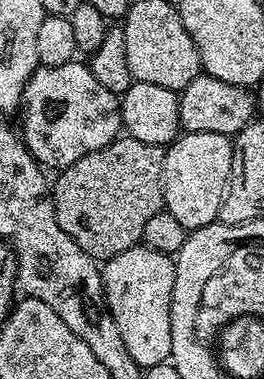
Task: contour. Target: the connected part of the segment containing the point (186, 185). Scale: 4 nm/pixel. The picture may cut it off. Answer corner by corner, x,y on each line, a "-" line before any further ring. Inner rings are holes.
183,132
163,155
163,204
188,232
216,221
235,165
235,147
226,134

